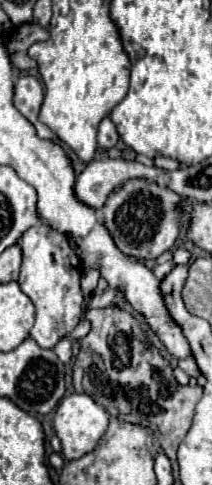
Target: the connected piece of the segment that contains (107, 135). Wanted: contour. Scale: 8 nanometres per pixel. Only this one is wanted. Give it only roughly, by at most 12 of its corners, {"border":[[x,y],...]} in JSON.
{"border":[[106,117],[98,127],[98,149],[106,153],[116,147],[114,123]]}

